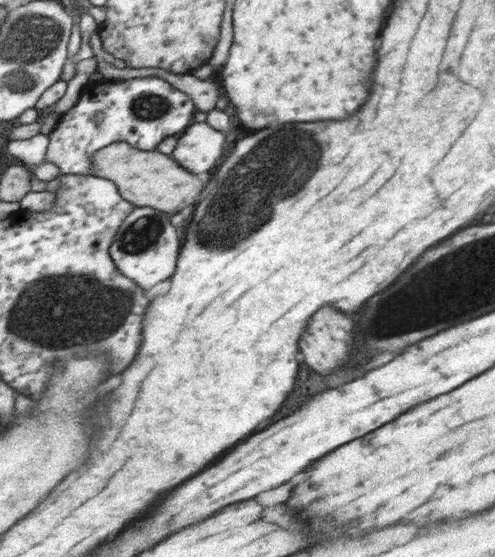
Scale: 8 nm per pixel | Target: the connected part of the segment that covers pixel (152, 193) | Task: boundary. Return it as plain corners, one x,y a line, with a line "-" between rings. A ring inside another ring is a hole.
119,141
98,150
92,157
93,176
117,183
123,198
137,207
154,208
170,214
185,212
185,208
195,204
197,196
203,192
199,176
191,174
171,155
159,150
141,150
128,142

